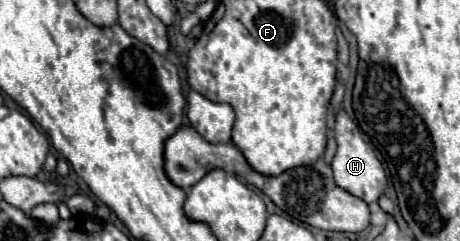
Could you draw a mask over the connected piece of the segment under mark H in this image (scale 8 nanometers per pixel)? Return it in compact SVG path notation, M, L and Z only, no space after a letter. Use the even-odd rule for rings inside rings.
M338 110L336 118L334 118L332 132L334 132L336 144L338 144L338 150L336 150L336 156L334 156L334 162L332 162L334 182L340 188L348 190L350 194L362 198L368 204L376 202L378 196L386 190L386 174L384 174L384 168L382 168L380 160L376 158L374 150L364 142L362 132L358 130L358 124L344 110Z

